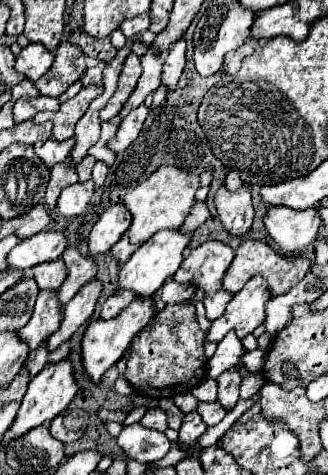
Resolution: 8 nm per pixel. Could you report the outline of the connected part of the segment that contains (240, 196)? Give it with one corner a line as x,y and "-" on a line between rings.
244,184
238,192
230,192
226,186
220,186
214,200
218,218
226,232
232,236
244,236
254,222
250,188

